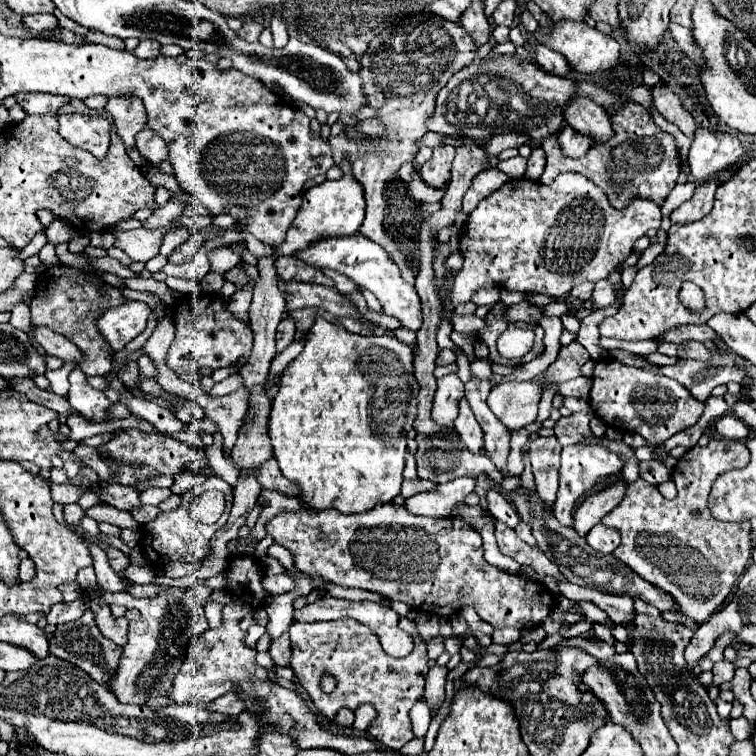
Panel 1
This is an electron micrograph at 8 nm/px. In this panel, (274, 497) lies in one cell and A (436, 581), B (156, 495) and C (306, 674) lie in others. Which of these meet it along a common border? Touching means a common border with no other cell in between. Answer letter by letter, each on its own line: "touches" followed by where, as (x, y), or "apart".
A: touches (277, 514)
B: apart
C: apart

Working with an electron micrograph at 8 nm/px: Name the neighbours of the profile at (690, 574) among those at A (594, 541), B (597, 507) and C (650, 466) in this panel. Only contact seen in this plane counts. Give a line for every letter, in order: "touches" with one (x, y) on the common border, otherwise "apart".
A: touches (617, 530)
B: touches (616, 506)
C: touches (647, 481)

